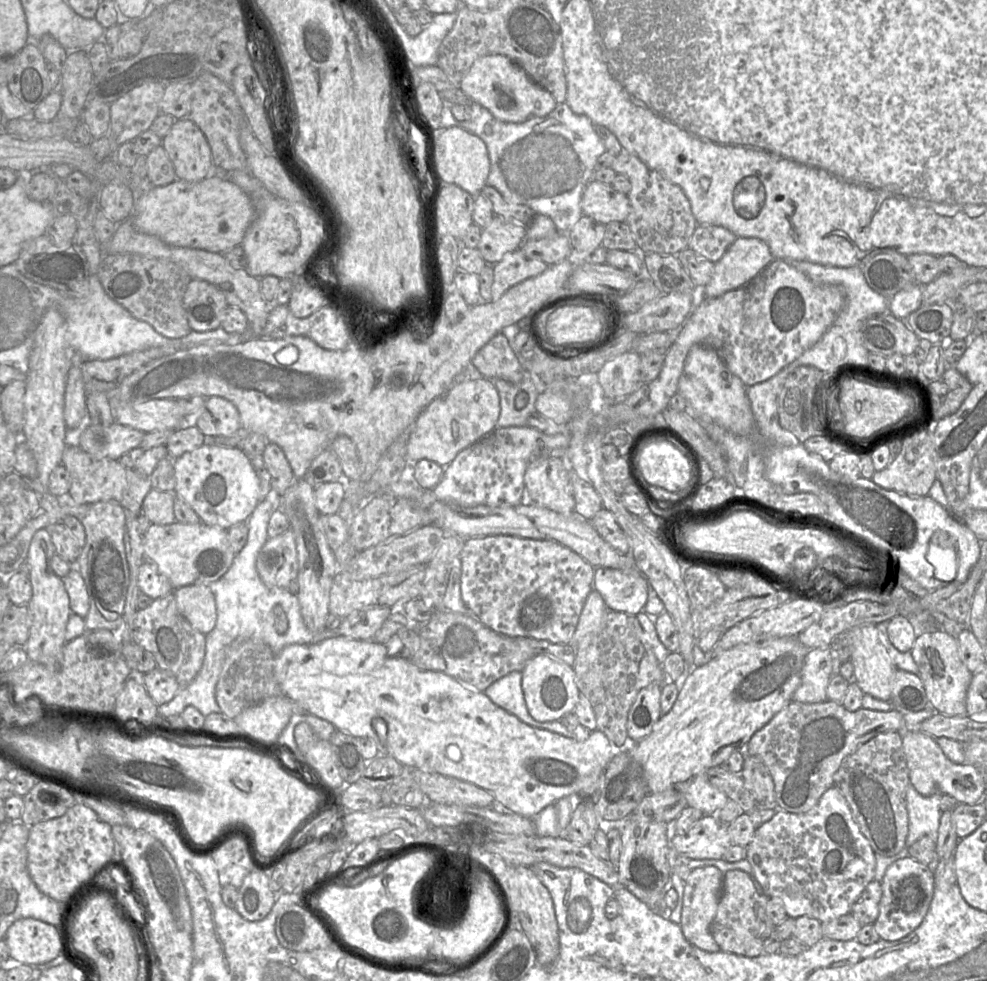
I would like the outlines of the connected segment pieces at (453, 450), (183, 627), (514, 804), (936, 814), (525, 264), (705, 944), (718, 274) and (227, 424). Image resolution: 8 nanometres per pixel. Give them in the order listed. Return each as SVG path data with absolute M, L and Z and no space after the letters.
M471 378L453 385L418 415L407 433L407 458L429 460L445 468L465 448L492 432L500 415L500 399L493 380Z
M174 593L155 599L145 609L135 612L131 641L150 652L157 663L157 667L170 672L176 678L180 687L188 685L196 677L205 658L205 635L194 629L181 615L177 608Z
M340 636L315 644L290 644L275 655L274 675L283 695L293 702L304 704L310 714L330 722L338 731L346 732L353 737L373 740L380 755L390 756L404 767L418 768L423 772L438 773L474 784L488 791L496 800L497 806L503 806L506 810L527 818L533 818L546 806L563 797L586 790L599 779L604 767L615 755L616 745L599 730L592 730L586 740L578 742L557 733L529 726L494 704L484 692L468 687L444 673L421 670L405 658L390 656L384 644L372 640L363 641Z
M910 783L906 790L906 808L908 812L909 828L906 848L924 836L933 838L937 843L940 824L942 794L922 796Z
M520 248L507 252L498 263L493 265L492 301L497 301L516 284L541 274L547 267L546 263L528 257Z
M714 866L696 868L685 880L679 925L686 940L706 952L721 951L711 934L710 927L717 913L723 881L724 874Z
M750 237L737 238L715 262L712 278L702 289L702 297L719 297L746 285L773 259L764 241Z
M218 396L205 399L205 407L195 426L205 437L230 436L241 428L237 408L228 400Z

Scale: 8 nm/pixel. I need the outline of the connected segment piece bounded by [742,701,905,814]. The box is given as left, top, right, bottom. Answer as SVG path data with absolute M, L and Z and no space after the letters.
M791 701L750 738L742 751L745 758L748 756L758 757L769 770L774 782L777 808L800 814L812 809L823 793L834 786L834 774L847 756L880 733L904 730L904 718L896 709L883 712L862 707L856 711L849 711L840 702L802 703Z

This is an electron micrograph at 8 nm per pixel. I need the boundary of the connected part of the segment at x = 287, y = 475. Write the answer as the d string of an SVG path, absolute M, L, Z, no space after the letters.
M268 443L262 456L271 476L271 488L282 496L295 482L291 466L283 450L275 443Z

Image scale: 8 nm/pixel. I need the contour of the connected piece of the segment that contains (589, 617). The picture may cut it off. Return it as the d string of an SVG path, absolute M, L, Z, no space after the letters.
M593 589L585 601L576 630L568 645L576 647L586 636L595 632L608 611L611 610L608 609L601 595Z

